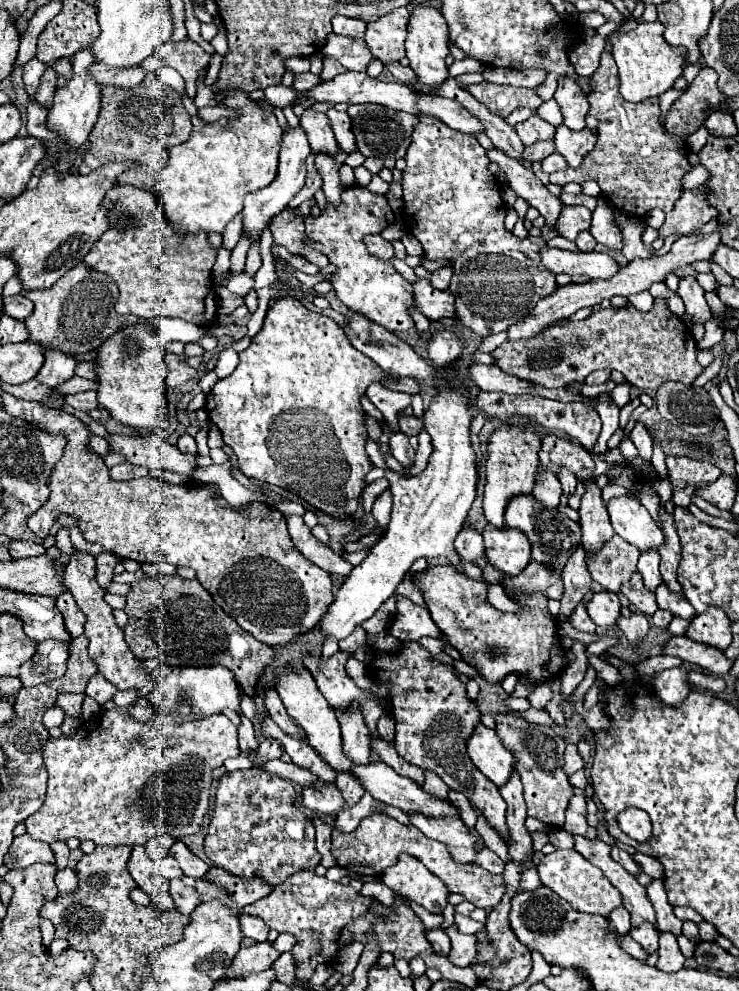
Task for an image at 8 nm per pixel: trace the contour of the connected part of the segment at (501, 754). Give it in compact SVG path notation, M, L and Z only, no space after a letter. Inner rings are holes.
M481 722L475 726L473 734L467 740L467 754L471 762L497 786L509 780L515 766L513 754L505 750L495 730L485 728Z

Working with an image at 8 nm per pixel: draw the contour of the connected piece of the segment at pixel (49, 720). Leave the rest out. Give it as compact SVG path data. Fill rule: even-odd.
M53 706L53 708L49 708L49 710L47 710L45 714L43 714L43 726L45 726L45 728L53 728L53 726L61 726L63 718L65 718L65 712L63 712L61 708Z

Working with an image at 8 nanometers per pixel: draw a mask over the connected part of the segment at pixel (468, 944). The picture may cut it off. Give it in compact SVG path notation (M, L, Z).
M453 924L451 928L445 930L447 936L451 938L451 952L449 952L449 962L457 964L459 968L471 966L475 962L475 936L465 936L457 930L457 926Z

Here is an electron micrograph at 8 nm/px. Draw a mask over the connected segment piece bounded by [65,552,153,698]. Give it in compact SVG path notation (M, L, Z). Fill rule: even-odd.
M75 552L75 556L71 556L71 560L65 568L65 584L67 584L69 592L73 594L73 598L77 600L77 606L81 608L81 612L87 616L85 636L89 638L89 656L93 660L97 660L99 672L121 690L137 688L139 698L145 698L147 694L151 694L151 690L153 690L151 674L147 674L141 668L143 662L137 660L135 654L129 650L125 638L123 638L123 630L115 624L111 606L103 600L105 590L95 580L95 558L85 552Z

